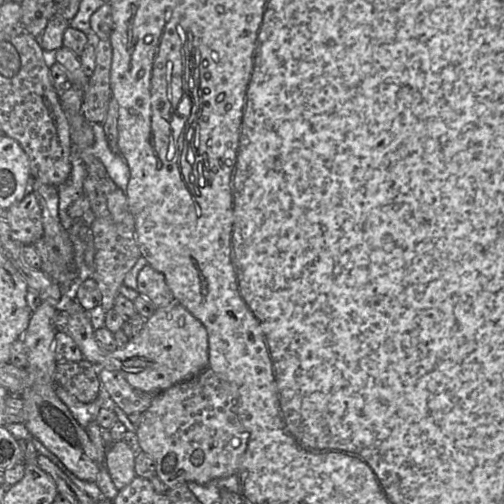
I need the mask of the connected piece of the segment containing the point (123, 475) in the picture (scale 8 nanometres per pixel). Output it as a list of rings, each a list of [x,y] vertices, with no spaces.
[[[124,440],[115,441],[106,447],[105,466],[118,490],[127,486],[137,476],[135,455]]]

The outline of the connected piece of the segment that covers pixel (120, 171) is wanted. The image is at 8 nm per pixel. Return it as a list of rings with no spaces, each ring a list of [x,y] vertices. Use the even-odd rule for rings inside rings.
[[[94,123],[92,128],[95,136],[93,154],[103,163],[113,182],[126,193],[130,178],[126,161],[110,149],[102,124]]]

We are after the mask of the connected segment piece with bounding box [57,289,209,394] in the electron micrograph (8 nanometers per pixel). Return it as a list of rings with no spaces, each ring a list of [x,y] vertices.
[[[63,289],[63,303],[57,308],[68,311],[66,333],[76,342],[84,359],[97,369],[118,371],[131,386],[142,391],[156,394],[192,379],[209,367],[207,330],[201,321],[178,302],[166,308],[156,309],[154,314],[146,319],[138,336],[131,338],[124,347],[118,347],[112,352],[98,345],[89,313],[73,297],[73,289]]]

